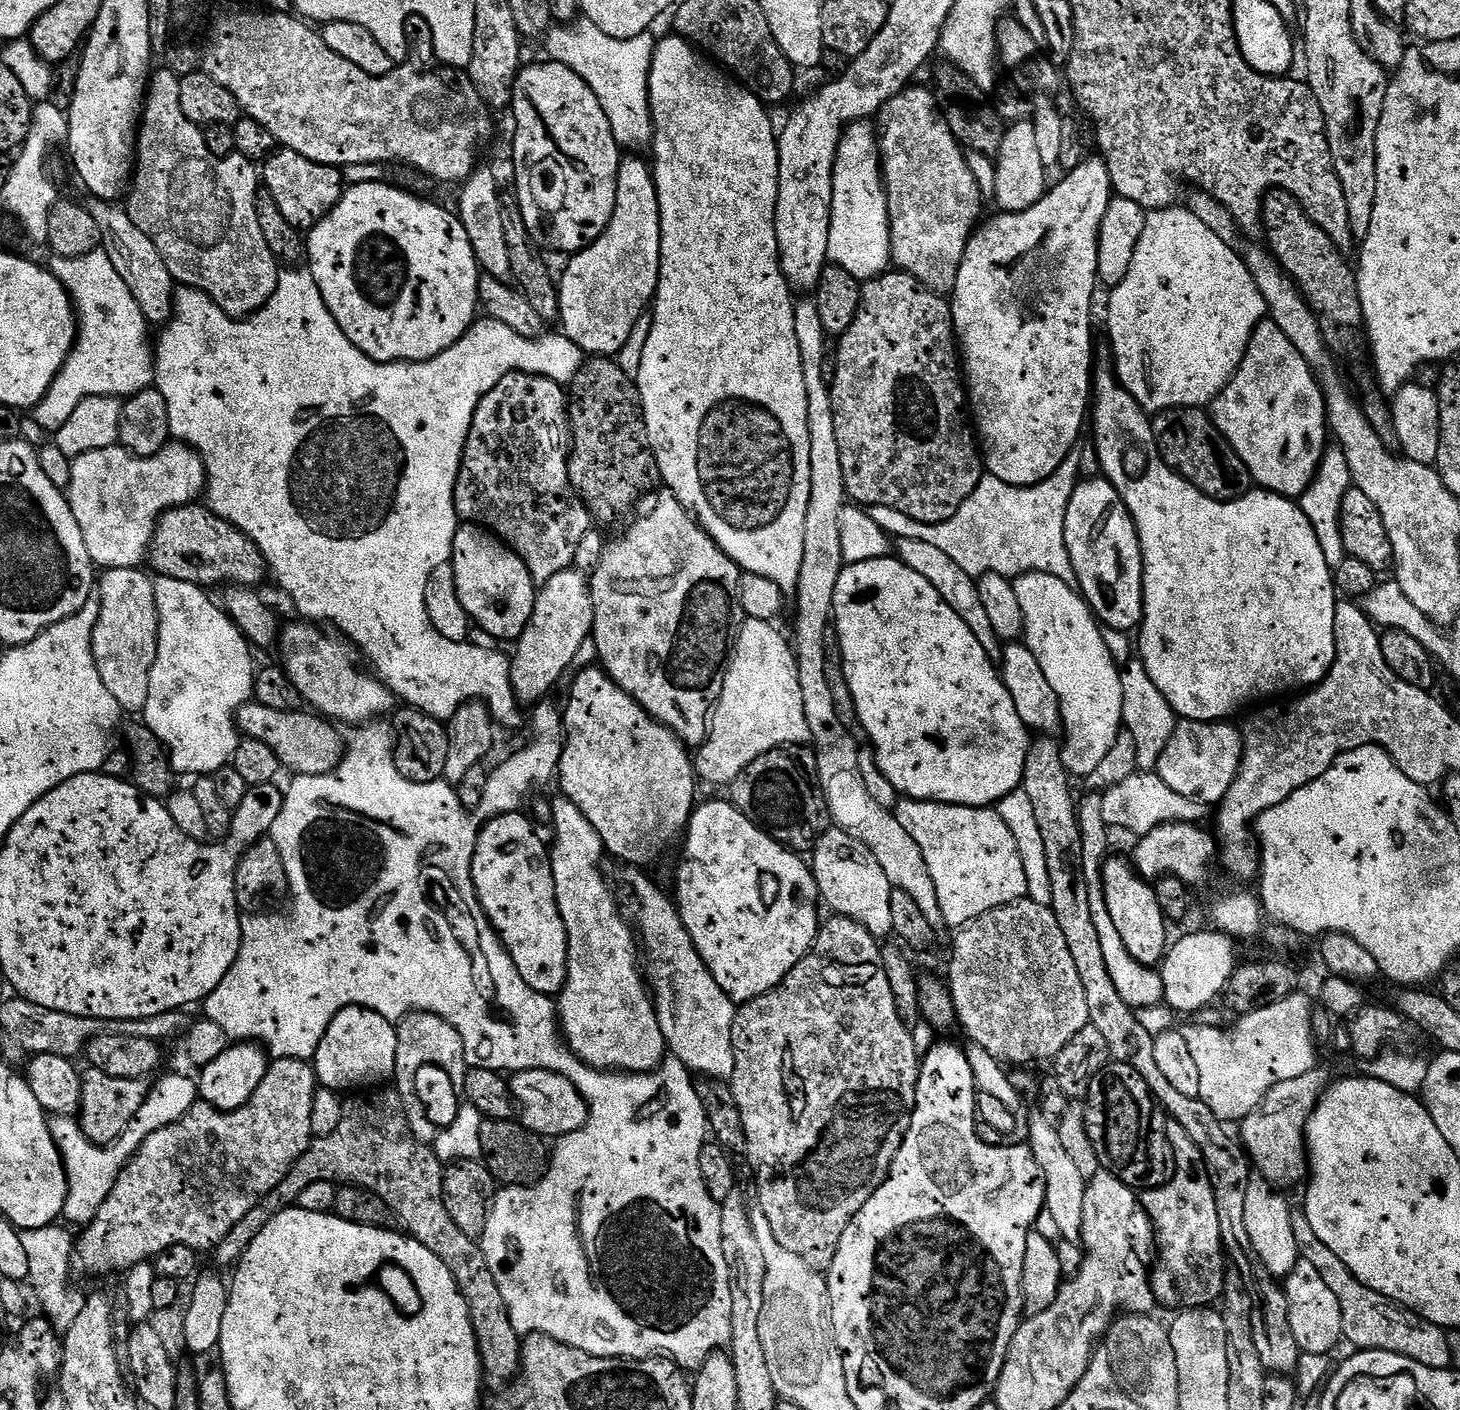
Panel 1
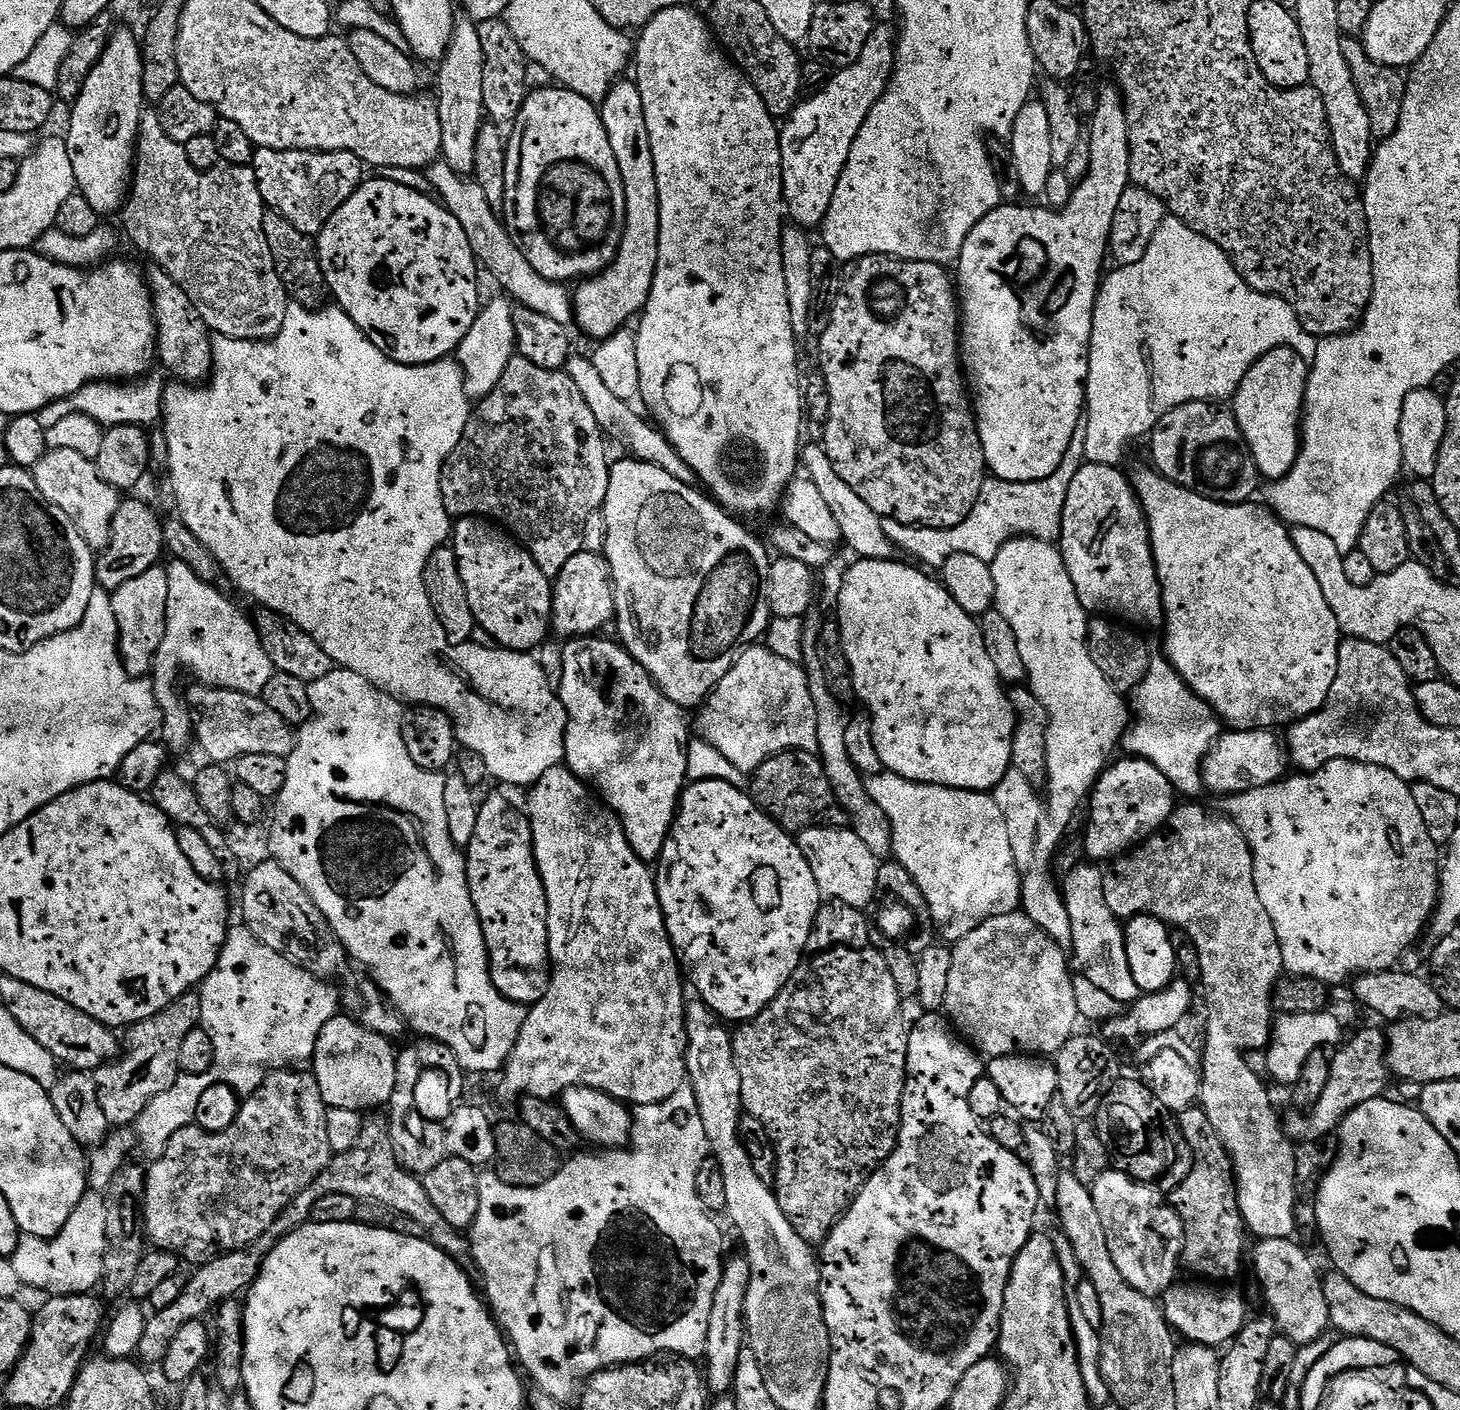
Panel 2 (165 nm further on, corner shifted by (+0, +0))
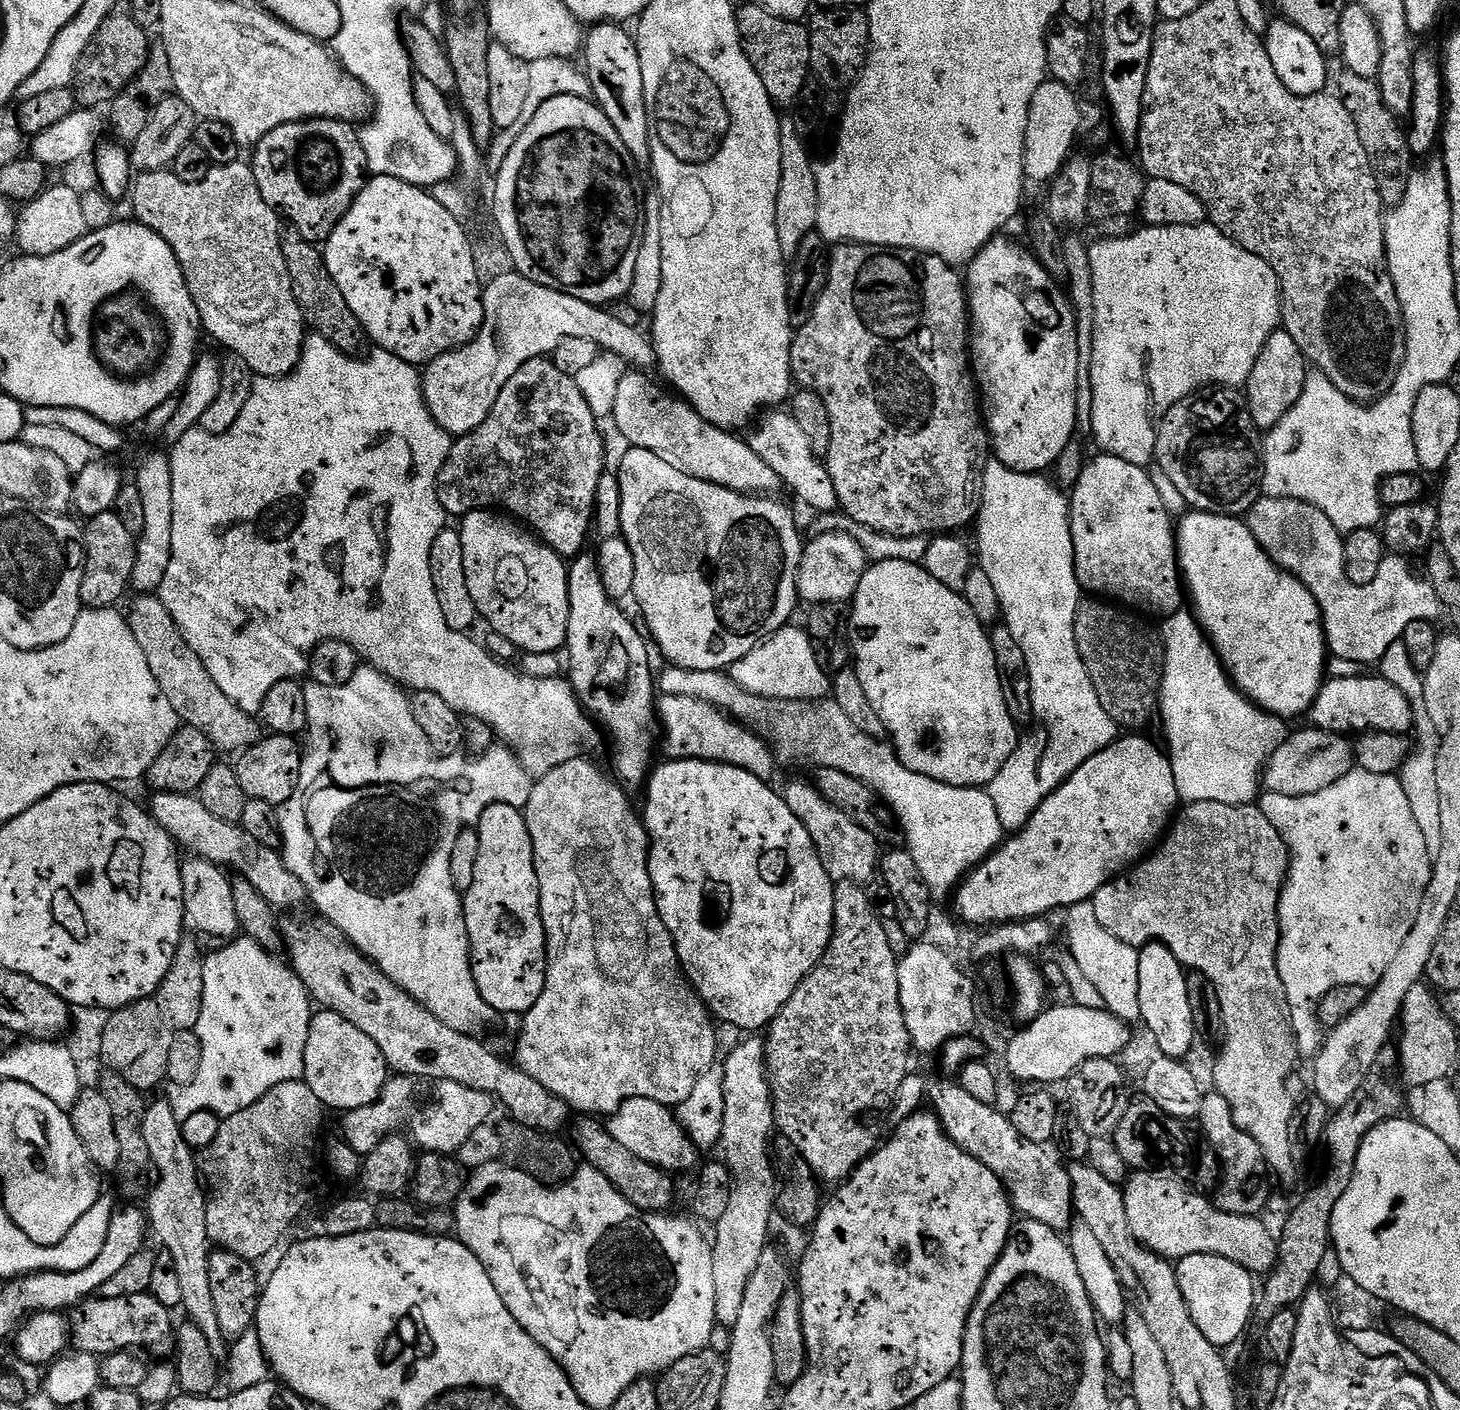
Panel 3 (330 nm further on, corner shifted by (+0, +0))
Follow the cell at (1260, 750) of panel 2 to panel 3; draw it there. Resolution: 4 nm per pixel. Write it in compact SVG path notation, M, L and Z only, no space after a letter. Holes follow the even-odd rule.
M1307 726L1301 732L1293 731L1274 750L1264 765L1262 788L1264 792L1286 794L1286 798L1298 798L1306 794L1318 794L1326 786L1334 786L1354 768L1354 748L1343 735L1327 732L1315 726Z

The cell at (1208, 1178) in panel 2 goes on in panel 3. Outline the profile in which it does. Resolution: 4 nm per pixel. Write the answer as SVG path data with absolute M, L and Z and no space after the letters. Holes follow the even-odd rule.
M1214 1090L1205 1095L1198 1117L1199 1124L1205 1138L1212 1143L1209 1144L1211 1151L1215 1152L1222 1169L1218 1187L1215 1189L1216 1196L1214 1195L1216 1207L1221 1208L1226 1214L1260 1216L1272 1196L1273 1180L1266 1158L1262 1154L1262 1146L1258 1146L1258 1142L1254 1142L1254 1138L1250 1138L1250 1134L1246 1134L1246 1130L1242 1130L1238 1122L1234 1122L1234 1114L1226 1098L1222 1098L1222 1094Z

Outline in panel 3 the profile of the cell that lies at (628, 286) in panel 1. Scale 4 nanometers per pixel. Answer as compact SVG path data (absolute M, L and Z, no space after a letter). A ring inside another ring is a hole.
M605 22L587 29L583 37L582 57L583 71L592 87L595 103L610 118L614 130L618 130L618 138L626 146L633 161L640 166L652 163L650 146L648 145L648 115L642 90L642 62L636 49L636 42L631 31L616 22Z

